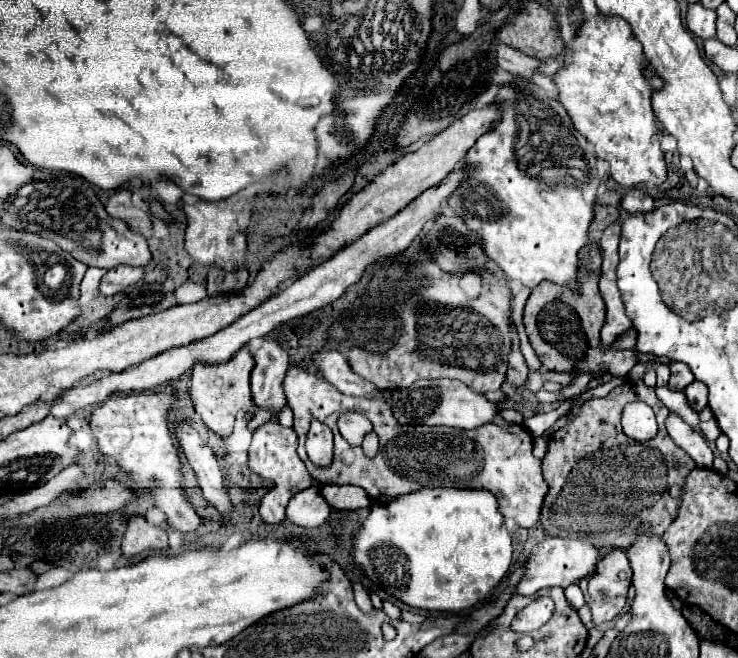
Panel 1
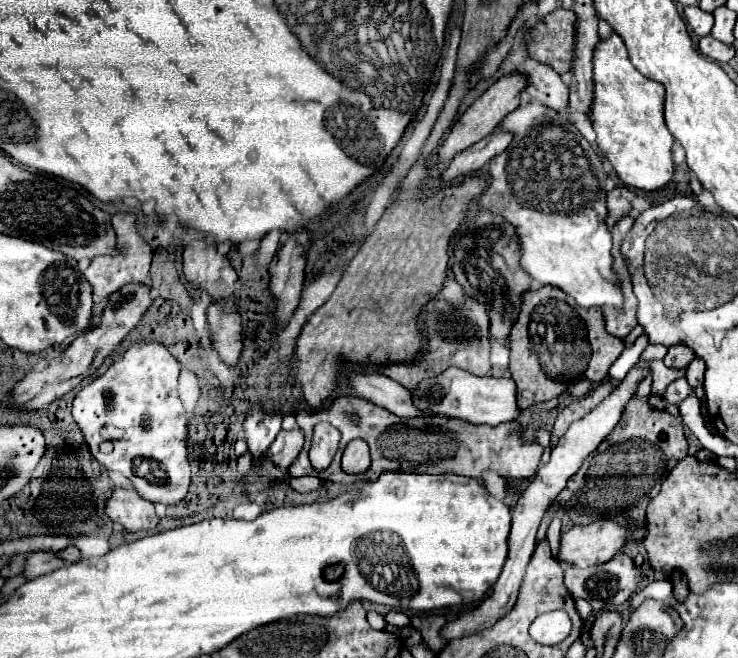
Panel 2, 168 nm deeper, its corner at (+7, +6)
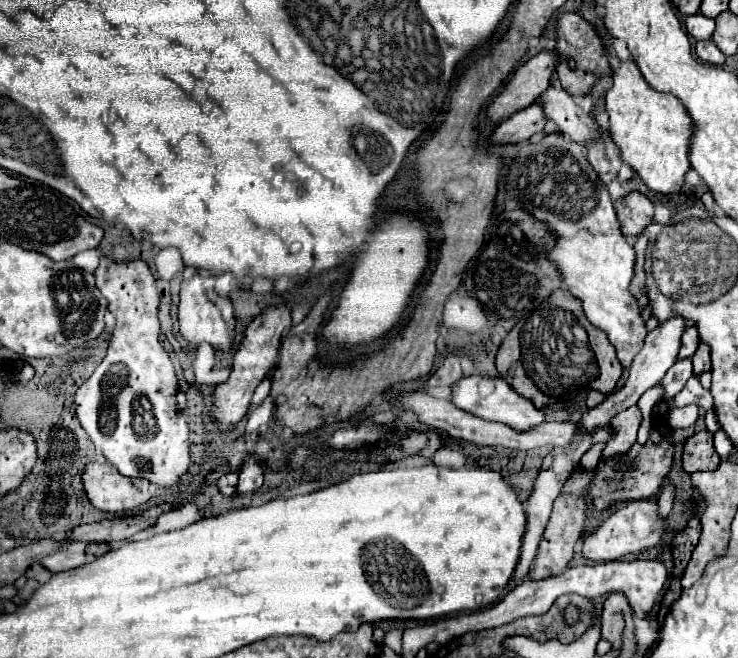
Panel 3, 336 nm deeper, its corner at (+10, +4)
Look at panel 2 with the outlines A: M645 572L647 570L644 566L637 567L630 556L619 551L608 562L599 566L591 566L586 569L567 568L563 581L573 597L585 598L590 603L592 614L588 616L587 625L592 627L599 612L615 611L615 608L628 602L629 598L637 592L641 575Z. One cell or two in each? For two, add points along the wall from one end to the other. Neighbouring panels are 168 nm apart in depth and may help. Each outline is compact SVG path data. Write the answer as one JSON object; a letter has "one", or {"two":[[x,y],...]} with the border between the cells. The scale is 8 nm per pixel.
{"A":"one"}

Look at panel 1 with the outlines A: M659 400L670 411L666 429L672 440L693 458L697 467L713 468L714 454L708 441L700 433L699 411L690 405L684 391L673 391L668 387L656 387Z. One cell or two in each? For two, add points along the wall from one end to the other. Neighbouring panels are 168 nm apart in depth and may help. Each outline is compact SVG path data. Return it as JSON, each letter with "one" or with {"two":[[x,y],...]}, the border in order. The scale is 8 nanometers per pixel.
{"A":{"two":[[670,413],[678,415],[698,431]]}}

